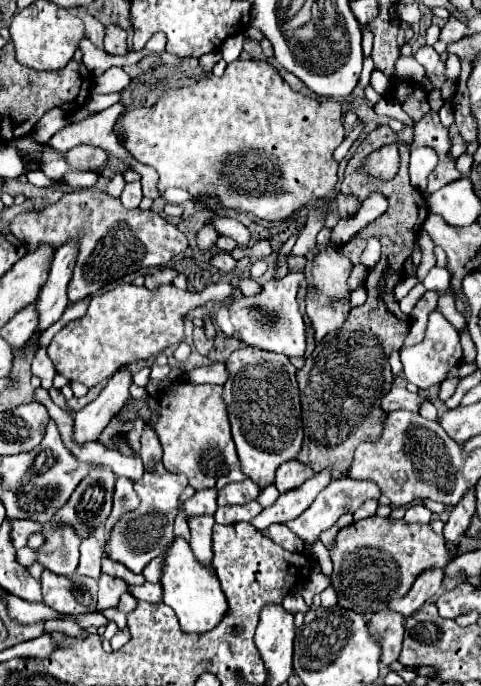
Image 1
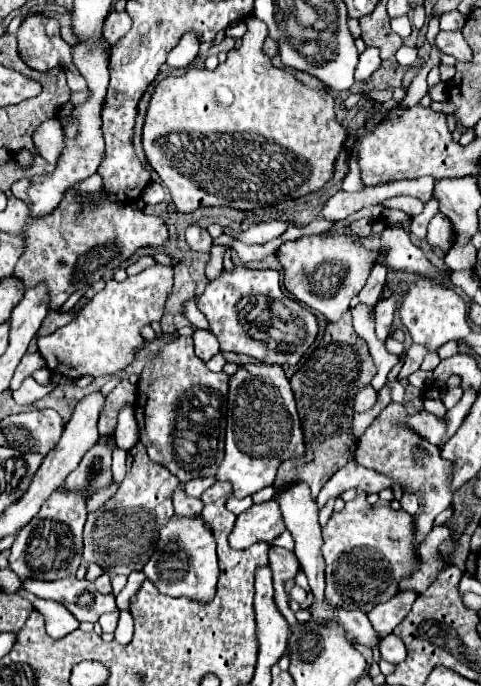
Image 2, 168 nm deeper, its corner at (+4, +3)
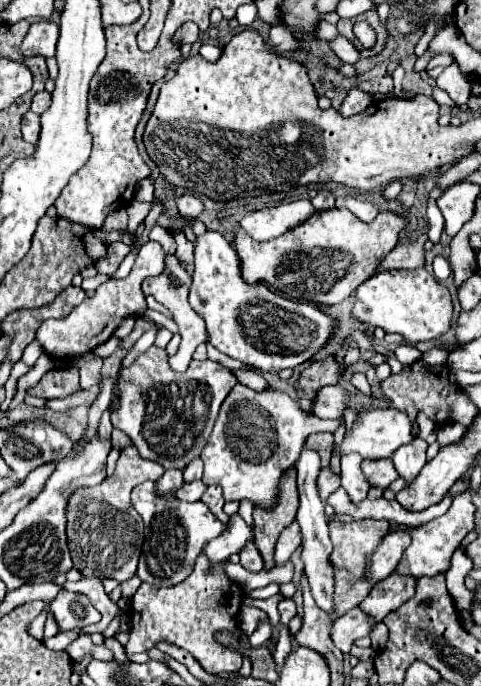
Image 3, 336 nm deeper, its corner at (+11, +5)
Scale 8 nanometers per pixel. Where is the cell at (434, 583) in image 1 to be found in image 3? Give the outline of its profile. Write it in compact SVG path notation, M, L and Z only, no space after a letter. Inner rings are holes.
M353 608L345 616L333 620L331 640L343 654L349 654L353 640L367 636L373 630L373 626L375 624L371 620L365 620L365 614L359 608Z

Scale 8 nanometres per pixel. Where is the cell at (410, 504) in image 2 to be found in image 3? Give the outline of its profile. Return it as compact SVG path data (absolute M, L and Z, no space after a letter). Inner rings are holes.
M415 438L413 442L397 448L395 454L391 456L399 476L405 478L407 484L411 484L419 474L419 470L425 466L425 452L427 452L427 442L423 442L421 438Z

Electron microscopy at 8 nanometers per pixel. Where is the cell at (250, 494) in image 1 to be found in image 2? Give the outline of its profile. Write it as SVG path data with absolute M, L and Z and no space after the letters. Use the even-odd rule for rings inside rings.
M216 482L214 486L210 486L204 494L202 494L202 502L204 504L212 504L218 498L228 498L232 496L232 484L230 482Z

